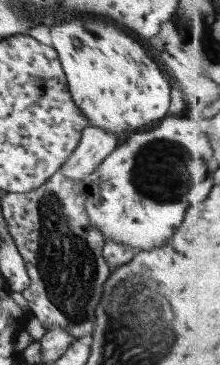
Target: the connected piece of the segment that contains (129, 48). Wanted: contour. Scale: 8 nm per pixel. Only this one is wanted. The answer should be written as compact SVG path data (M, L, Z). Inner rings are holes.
M89 18L69 20L63 24L48 27L52 47L58 56L64 72L70 97L87 117L88 124L117 134L127 134L143 128L149 128L158 120L169 115L169 84L163 78L159 66L149 58L147 52L125 32L125 28L109 21L97 22Z

